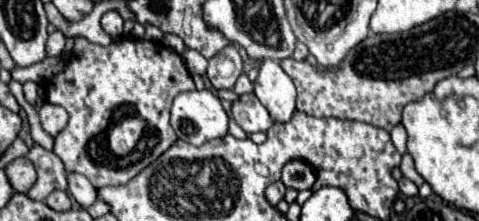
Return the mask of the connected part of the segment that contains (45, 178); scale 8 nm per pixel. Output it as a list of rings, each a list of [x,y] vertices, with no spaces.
[[[33,145],[27,157],[33,161],[35,169],[39,171],[39,177],[33,183],[33,187],[27,191],[27,197],[35,201],[45,201],[53,189],[63,189],[63,191],[67,189],[67,175],[63,163],[53,151],[45,151],[43,147]]]

